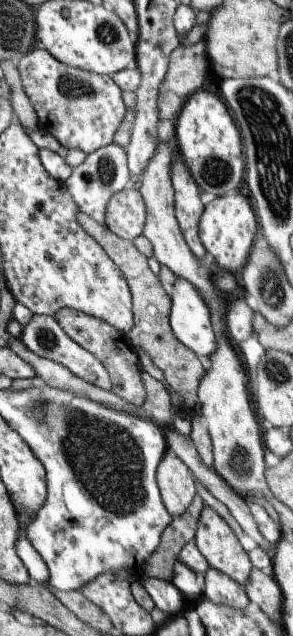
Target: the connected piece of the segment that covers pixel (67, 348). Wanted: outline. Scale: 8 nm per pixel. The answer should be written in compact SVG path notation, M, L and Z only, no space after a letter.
M33 314L28 325L23 327L19 338L22 345L28 351L36 353L38 357L58 363L62 367L66 367L70 373L74 373L76 377L80 377L80 379L84 379L84 381L88 381L104 391L112 392L112 379L110 379L110 373L102 361L96 359L96 355L92 355L90 351L86 351L68 337L52 316Z

